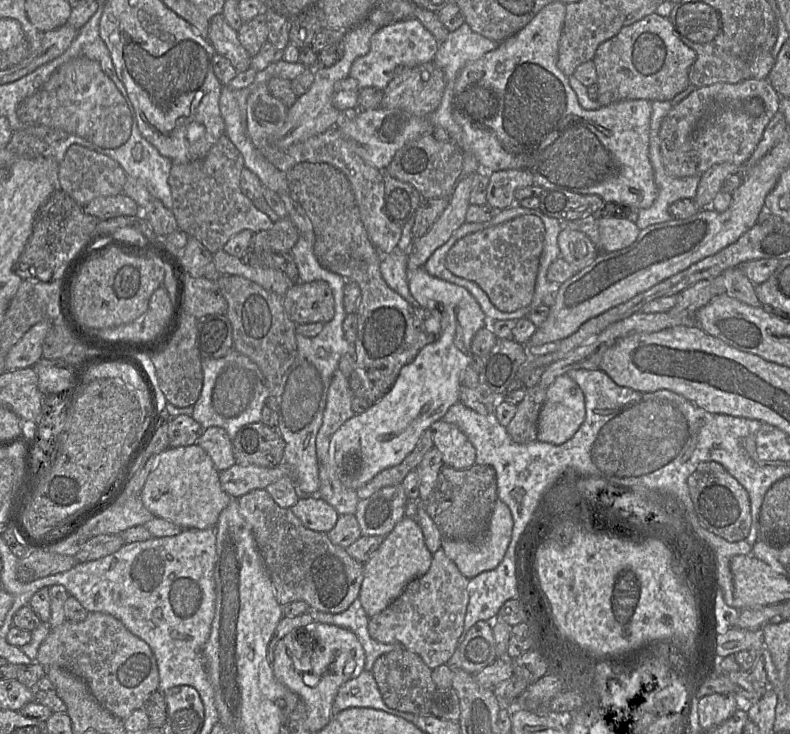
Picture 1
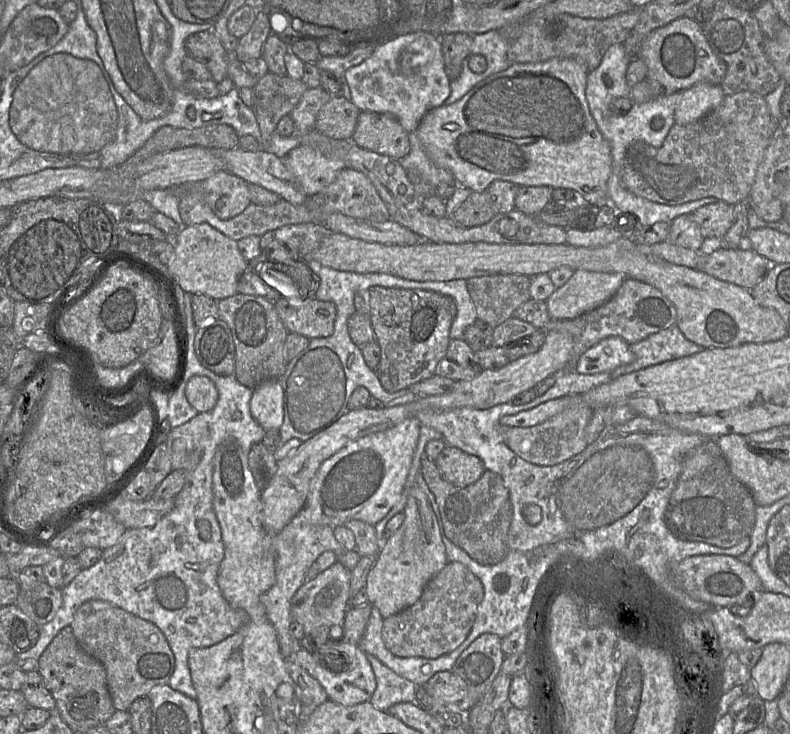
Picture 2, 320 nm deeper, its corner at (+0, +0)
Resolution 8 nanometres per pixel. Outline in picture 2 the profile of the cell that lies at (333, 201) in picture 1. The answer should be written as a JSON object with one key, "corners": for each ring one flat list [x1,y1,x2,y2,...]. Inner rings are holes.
{"corners":[[381,286,370,287,367,296,375,341,381,349,375,373,383,388,398,392,435,375,451,340,450,328,457,313,454,299,433,291]]}

